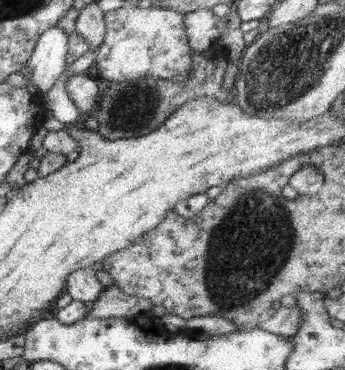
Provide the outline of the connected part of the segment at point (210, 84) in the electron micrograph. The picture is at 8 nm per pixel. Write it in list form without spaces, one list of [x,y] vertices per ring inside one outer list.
[[[217,43],[204,53],[192,53],[192,66],[188,77],[184,81],[168,81],[165,79],[141,78],[127,81],[107,81],[102,83],[102,88],[109,85],[105,91],[100,90],[99,103],[93,115],[99,121],[98,135],[104,139],[129,139],[148,135],[153,129],[157,129],[177,107],[185,102],[215,96],[219,102],[231,102],[234,97],[234,89],[223,87],[224,75],[229,60],[225,48]]]

